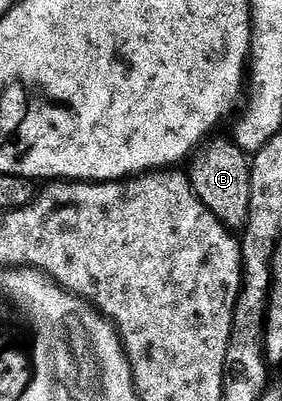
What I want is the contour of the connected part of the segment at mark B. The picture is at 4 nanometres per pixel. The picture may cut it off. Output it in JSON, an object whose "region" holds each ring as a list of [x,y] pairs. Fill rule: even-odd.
{"region":[[[217,136],[207,139],[193,153],[189,161],[190,168],[188,167],[190,184],[200,202],[204,202],[204,206],[208,206],[208,210],[212,210],[212,214],[216,214],[216,218],[220,218],[222,224],[231,230],[242,230],[249,218],[251,161],[233,139],[225,140],[224,137]]]}

